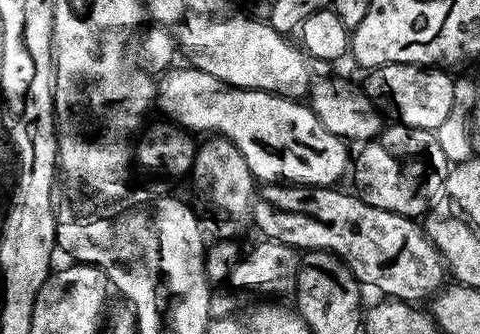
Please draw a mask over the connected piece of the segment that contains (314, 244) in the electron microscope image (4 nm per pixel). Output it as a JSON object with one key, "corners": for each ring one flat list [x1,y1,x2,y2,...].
{"corners":[[264,185,252,201,254,227,256,224,262,237,279,241,296,250,334,253,345,261,360,285,371,286,390,299,423,302,419,300,426,301,436,295,444,285,443,278,446,278,447,271,440,252,427,237,426,229,412,217,369,206,361,196,345,194,339,190,333,186]]}

